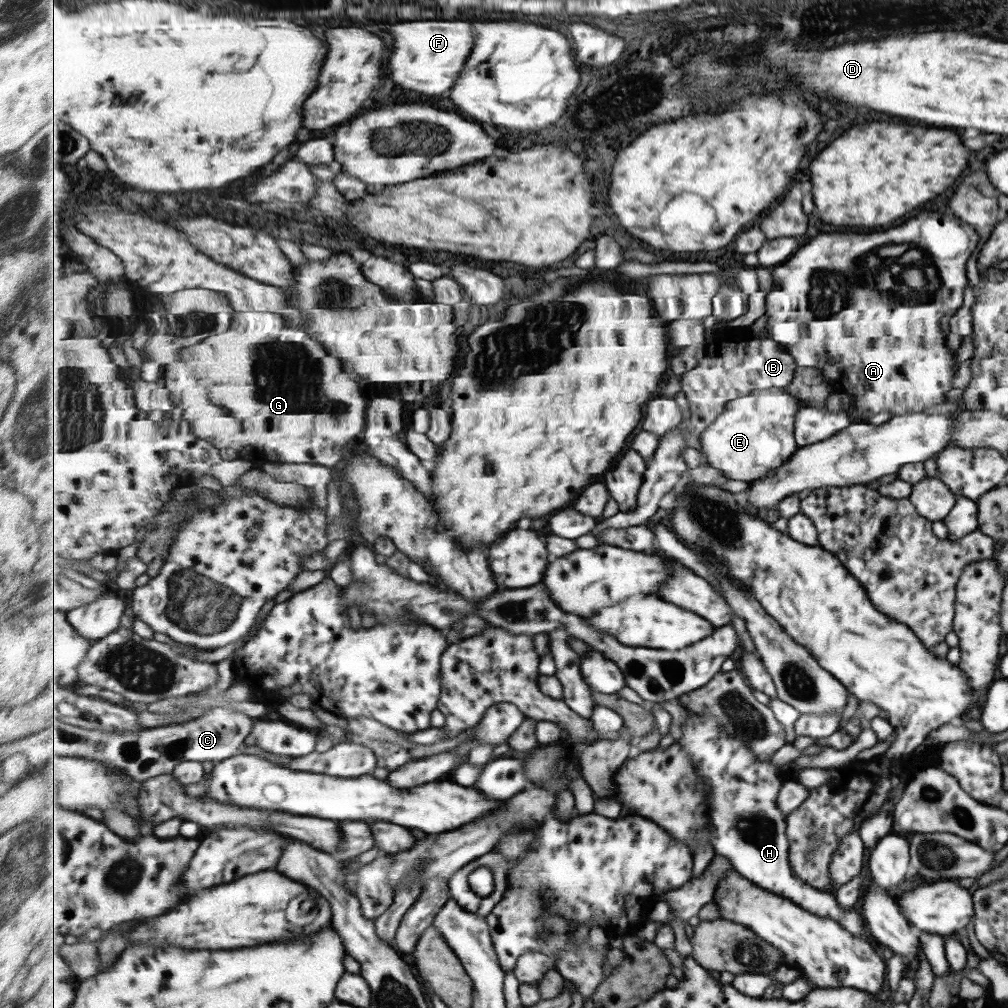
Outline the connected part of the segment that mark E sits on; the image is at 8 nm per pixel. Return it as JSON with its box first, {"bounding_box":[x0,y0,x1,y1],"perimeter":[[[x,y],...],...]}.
{"bounding_box":[699,388,801,482],"perimeter":[[[783,388],[757,389],[749,396],[731,400],[723,414],[719,414],[719,418],[715,418],[699,438],[707,463],[723,470],[733,480],[753,482],[767,477],[769,470],[785,465],[800,448],[795,438],[795,422],[801,406],[801,399]]]}

